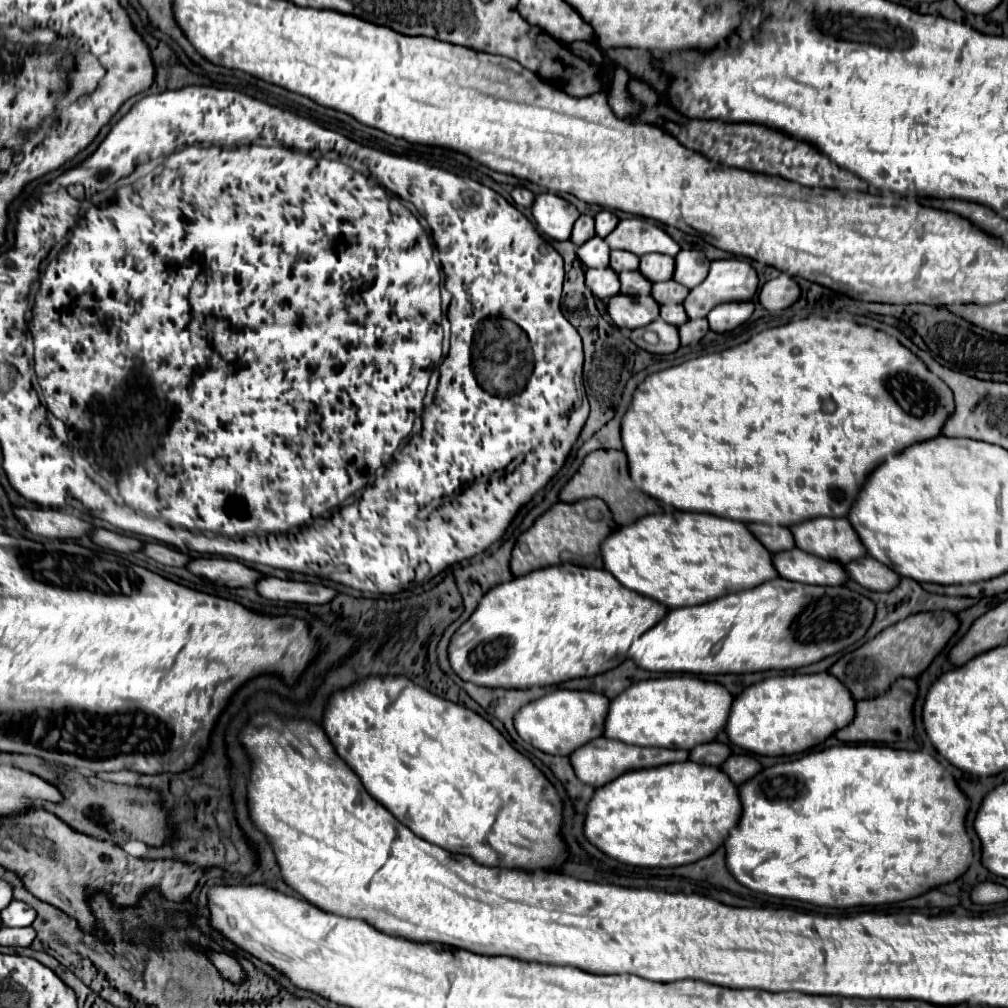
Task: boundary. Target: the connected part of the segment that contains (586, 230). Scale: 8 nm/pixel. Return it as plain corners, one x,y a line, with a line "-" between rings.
582,214
582,216
574,222
570,240
572,240
576,246
580,246
580,244
584,244
586,240
590,240
594,234
596,234
596,232
594,232
594,218

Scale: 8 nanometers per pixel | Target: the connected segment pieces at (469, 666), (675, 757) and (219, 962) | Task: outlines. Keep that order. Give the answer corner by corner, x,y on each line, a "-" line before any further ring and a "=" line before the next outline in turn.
574,564
548,566
496,584
476,606
476,612
454,632
448,644
452,670
466,682
488,688
532,688
552,686
580,676
596,676
614,668
628,656
634,638
652,628
668,610
652,598
624,588
612,574
598,568
=
594,738
586,742
584,746
576,748
570,756
570,764
574,768
574,774
580,782
588,786
604,786
608,780
614,780
616,776
628,772
628,770
638,770
638,768
654,768
670,762
684,762
688,758
686,750
668,750
668,748
636,748
628,744
620,744
618,740
608,740
608,738
=
212,954
210,956
212,962
216,964
216,968
220,970
220,974
232,982
236,980
242,980
242,968
240,964
232,958
232,956
226,956
226,954

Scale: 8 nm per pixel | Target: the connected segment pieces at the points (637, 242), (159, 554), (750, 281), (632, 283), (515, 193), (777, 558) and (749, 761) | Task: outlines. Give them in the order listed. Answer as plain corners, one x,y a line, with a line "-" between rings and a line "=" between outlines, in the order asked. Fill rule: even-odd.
626,218
604,238
612,250
628,250
636,256
658,252
676,256
680,246
652,220
648,218
=
142,542
142,552
160,562
160,564
166,564
166,566
186,566
190,556
174,550
174,548
168,548
164,544
158,544
158,542
=
730,258
730,260
714,260
710,264
710,272
706,276
706,280
702,284
698,284
696,288
692,288
688,292
688,296
684,298
684,310
688,314
688,318
704,318
708,316
708,312
720,304
720,302
734,302
734,300
752,300
758,288
758,276
756,270
746,262
746,260
738,260
738,258
=
620,272
620,292
628,296
648,296
652,284
638,272
=
516,186
516,188
510,192
510,196
512,196
512,200
514,200
516,204
520,204
520,206
524,206
524,208
530,208
532,202
534,202
534,194
532,194
528,188
524,188
524,186
=
798,548
772,554
772,566
780,578
802,582
802,584
840,586
848,580
848,574
838,562
822,560
818,556
800,552
-
840,568
842,568
842,576
840,576
=
732,754
726,758
726,762
720,766
720,770
724,774
728,774
734,784
742,784
744,780
748,780
756,772
760,772
762,766
758,764
756,758
752,758
748,754

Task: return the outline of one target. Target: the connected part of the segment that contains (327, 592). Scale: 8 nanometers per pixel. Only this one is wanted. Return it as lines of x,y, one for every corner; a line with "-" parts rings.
260,578
256,580
254,590
258,592
258,596
266,600
300,602
300,604
324,604
336,596
332,588
324,588
320,584
292,582
292,580
280,580
280,578

